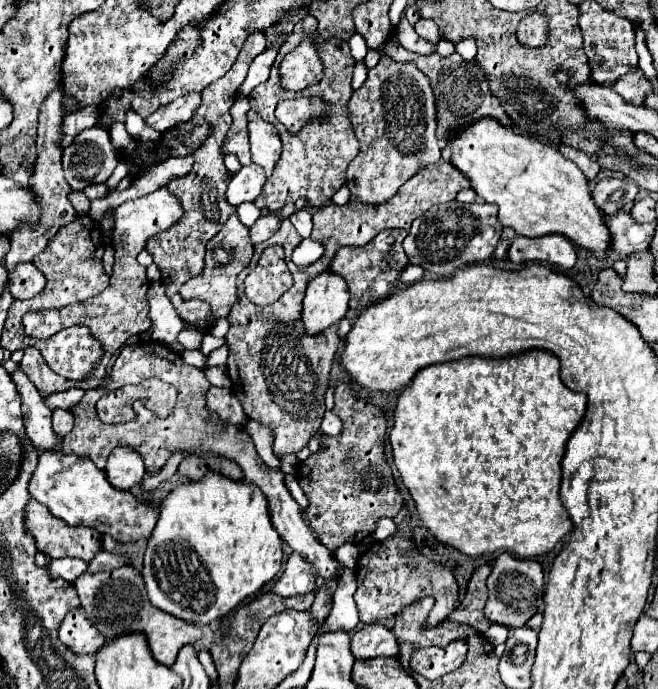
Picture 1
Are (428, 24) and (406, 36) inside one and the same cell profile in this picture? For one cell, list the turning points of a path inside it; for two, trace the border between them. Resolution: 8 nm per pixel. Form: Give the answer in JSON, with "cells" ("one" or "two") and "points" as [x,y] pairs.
{"cells":"two","points":[[413,26],[413,29],[421,37],[423,37],[423,39],[427,39],[428,42],[436,44]]}

